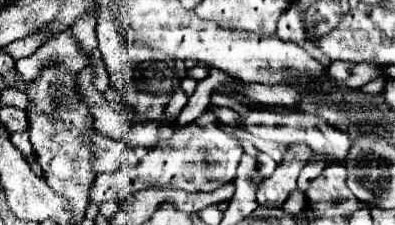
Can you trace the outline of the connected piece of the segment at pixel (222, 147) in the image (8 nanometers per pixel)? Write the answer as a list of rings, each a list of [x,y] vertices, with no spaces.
[[[207,108],[201,114],[201,118],[195,120],[193,124],[187,124],[185,128],[175,128],[173,136],[167,142],[159,144],[157,148],[151,148],[139,164],[123,166],[115,172],[99,174],[93,182],[89,198],[95,204],[101,204],[105,200],[121,202],[133,192],[139,192],[141,188],[149,188],[149,186],[159,186],[159,188],[171,186],[187,192],[213,192],[235,178],[235,170],[241,156],[243,156],[243,148],[237,136],[229,130],[223,130],[217,124],[215,112]]]

